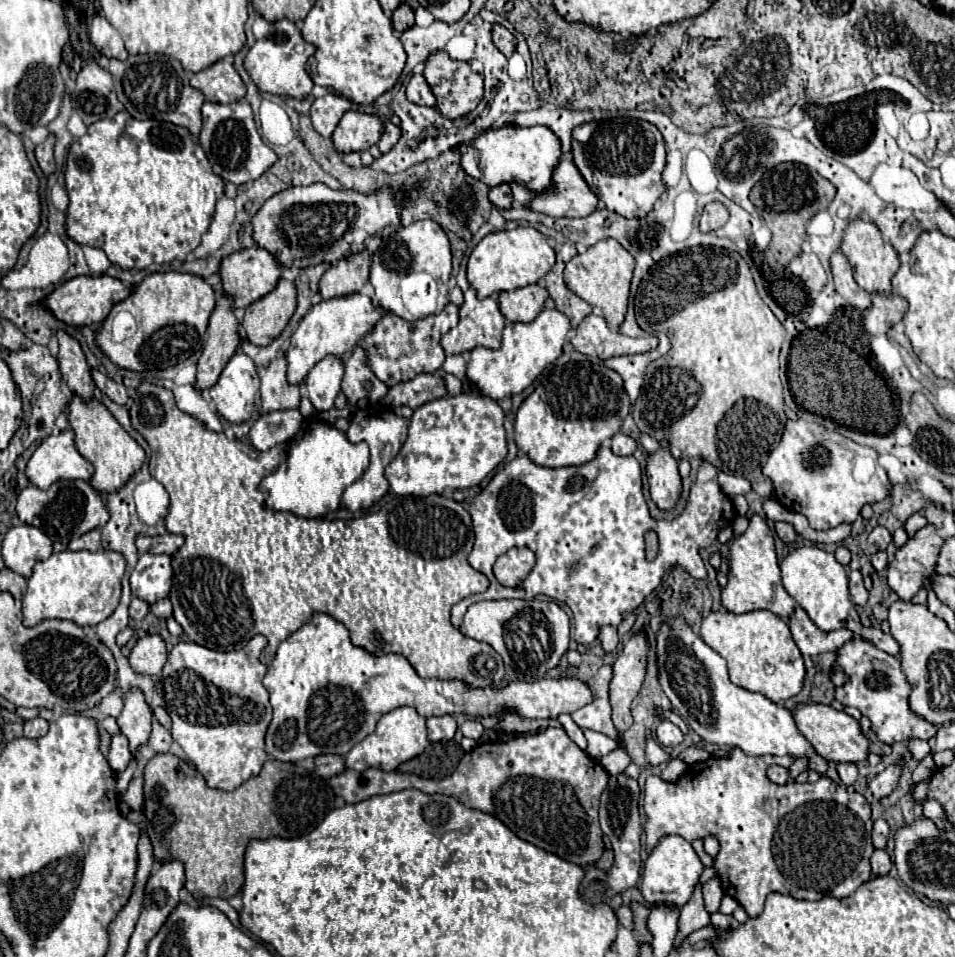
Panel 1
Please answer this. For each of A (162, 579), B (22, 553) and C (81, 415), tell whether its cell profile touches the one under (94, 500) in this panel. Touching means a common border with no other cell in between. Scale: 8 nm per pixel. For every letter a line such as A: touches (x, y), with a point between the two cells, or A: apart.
A: apart
B: touches (39, 530)
C: touches (95, 488)

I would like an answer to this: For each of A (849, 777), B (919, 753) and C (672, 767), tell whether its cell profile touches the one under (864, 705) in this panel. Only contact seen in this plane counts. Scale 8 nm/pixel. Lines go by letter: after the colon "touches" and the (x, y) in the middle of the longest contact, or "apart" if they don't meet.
A: apart
B: touches (919, 738)
C: apart

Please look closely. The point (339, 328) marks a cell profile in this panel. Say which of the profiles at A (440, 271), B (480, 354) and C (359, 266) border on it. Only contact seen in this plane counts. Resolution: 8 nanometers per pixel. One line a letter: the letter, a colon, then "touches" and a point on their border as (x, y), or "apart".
A: touches (379, 306)
B: apart
C: touches (341, 296)

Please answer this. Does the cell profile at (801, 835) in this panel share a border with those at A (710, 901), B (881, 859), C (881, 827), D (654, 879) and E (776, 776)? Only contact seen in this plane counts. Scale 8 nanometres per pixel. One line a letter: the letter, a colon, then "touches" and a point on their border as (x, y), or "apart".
A: touches (720, 885)
B: touches (870, 863)
C: touches (871, 837)
D: touches (671, 834)
E: touches (771, 780)

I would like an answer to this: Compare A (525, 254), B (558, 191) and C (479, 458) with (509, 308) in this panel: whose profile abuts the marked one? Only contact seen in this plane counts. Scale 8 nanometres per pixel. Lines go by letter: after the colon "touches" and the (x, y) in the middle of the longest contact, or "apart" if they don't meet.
A: touches (518, 288)
B: apart
C: apart

